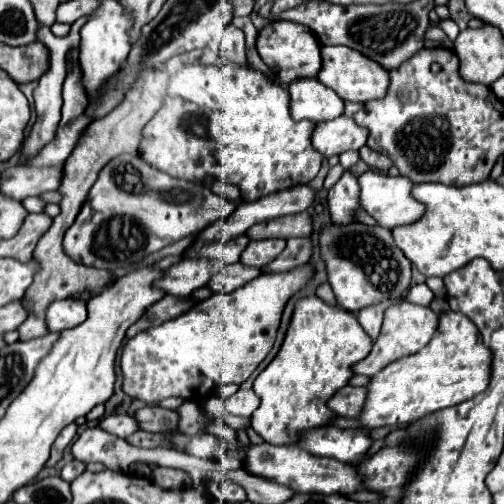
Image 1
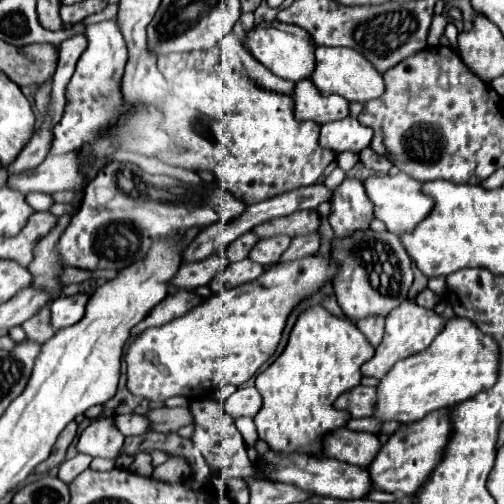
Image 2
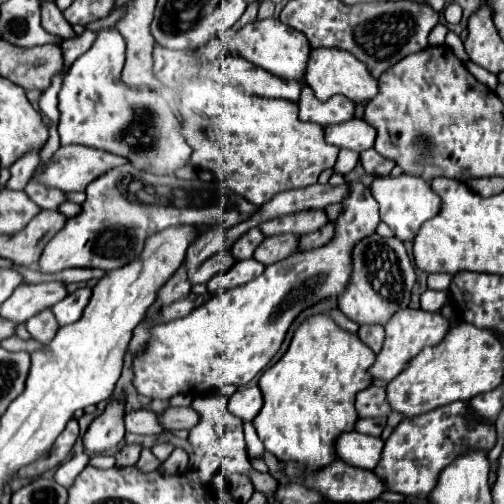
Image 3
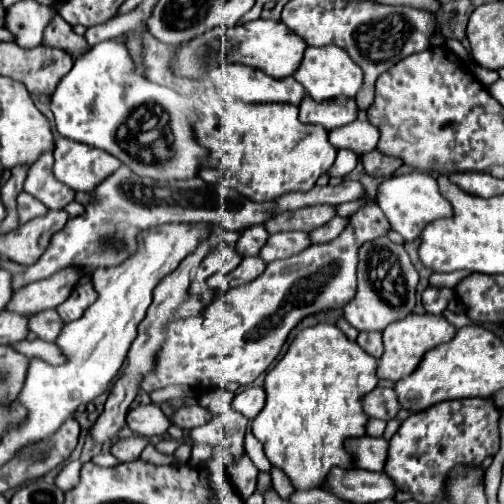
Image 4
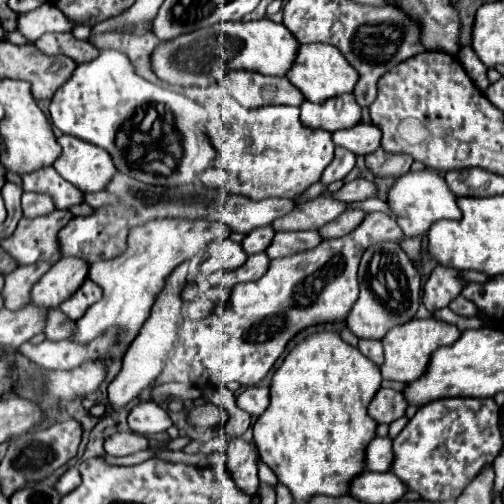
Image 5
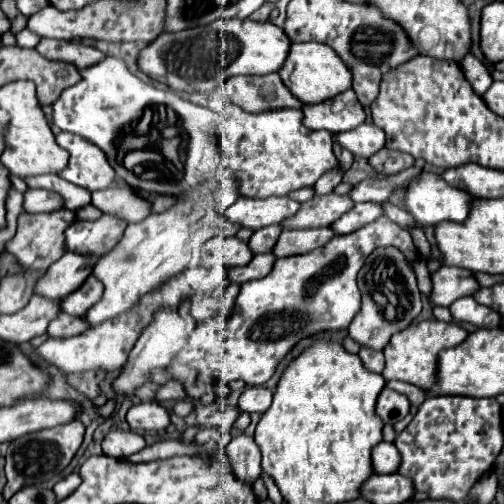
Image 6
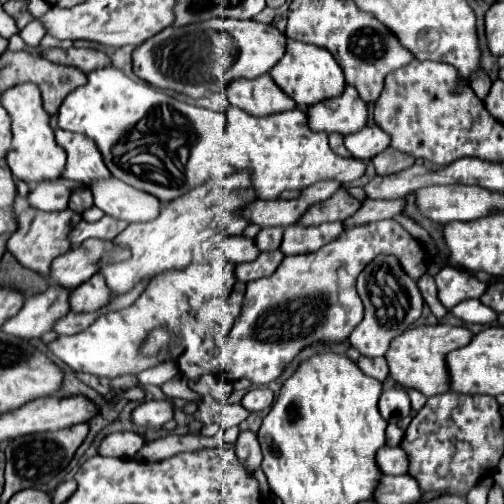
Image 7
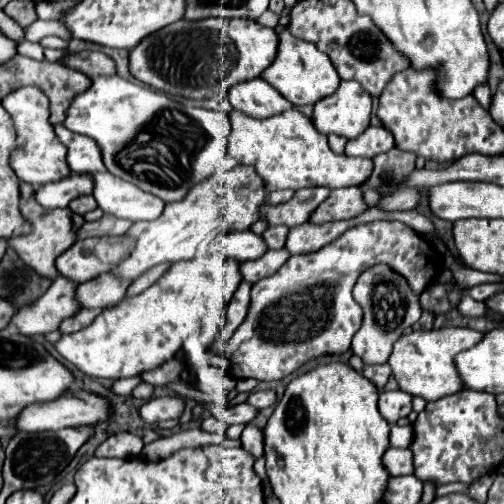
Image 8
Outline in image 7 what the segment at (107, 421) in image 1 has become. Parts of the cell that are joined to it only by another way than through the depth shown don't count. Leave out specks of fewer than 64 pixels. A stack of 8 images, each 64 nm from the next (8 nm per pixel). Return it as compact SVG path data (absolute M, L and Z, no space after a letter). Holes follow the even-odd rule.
M168 400L142 402L132 410L130 418L136 426L162 428L168 420L172 420L172 404Z

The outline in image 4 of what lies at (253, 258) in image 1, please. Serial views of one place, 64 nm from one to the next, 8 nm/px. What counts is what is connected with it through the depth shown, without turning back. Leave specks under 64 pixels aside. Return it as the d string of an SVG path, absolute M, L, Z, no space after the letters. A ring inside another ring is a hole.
M278 232L268 238L268 242L262 246L258 256L266 264L270 264L274 260L298 254L308 246L310 246L310 240L308 240L306 232Z

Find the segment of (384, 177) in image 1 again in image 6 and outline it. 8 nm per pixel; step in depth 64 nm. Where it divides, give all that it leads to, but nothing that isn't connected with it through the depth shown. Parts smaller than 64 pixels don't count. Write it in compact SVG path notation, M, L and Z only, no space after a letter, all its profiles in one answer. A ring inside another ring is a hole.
M424 170L420 176L416 176L408 182L408 186L404 188L404 206L406 206L406 212L414 218L414 226L410 226L408 232L423 256L430 257L431 255L431 245L424 235L424 228L434 226L444 220L454 220L454 222L464 220L468 216L470 200L472 200L472 196L468 196L466 192L462 192L458 188L452 188L450 184L444 182L444 178L440 178L434 172L428 172L428 170Z

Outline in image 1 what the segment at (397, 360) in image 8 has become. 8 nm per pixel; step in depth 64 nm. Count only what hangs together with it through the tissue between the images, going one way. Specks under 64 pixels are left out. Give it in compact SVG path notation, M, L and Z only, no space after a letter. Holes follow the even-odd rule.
M406 300L402 304L390 306L386 310L386 314L384 314L384 322L382 322L380 336L374 340L370 354L364 360L356 362L352 366L352 372L354 374L364 374L364 376L374 376L386 364L398 360L402 356L410 356L410 354L418 352L420 348L424 348L430 342L436 326L438 326L438 314L432 312L428 306L416 306L416 304L406 302Z

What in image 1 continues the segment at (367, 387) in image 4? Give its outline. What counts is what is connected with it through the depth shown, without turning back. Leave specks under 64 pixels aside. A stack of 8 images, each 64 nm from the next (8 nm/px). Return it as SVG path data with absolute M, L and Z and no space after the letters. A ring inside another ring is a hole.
M318 296L300 298L294 306L292 320L290 320L288 332L284 336L284 342L278 354L254 380L254 392L262 404L252 414L252 428L270 444L296 444L300 430L318 428L318 426L328 424L328 420L334 416L326 406L328 398L338 388L348 384L348 380L352 378L350 366L366 358L370 348L372 348L372 338L364 332L364 328L360 328L356 314L340 308L338 304L330 306L324 300L320 300Z

